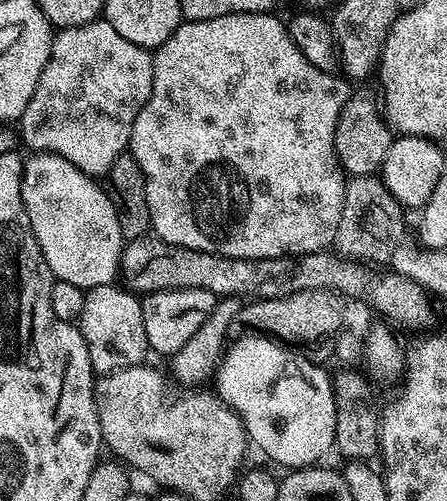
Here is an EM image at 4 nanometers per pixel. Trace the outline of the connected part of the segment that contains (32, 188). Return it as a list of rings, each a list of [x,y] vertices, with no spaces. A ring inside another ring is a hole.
[[[37,151],[37,152],[31,153],[25,159],[24,168],[23,168],[23,180],[22,180],[22,200],[23,200],[23,206],[26,208],[27,215],[30,216],[31,230],[34,232],[35,239],[38,240],[41,257],[46,260],[47,266],[50,268],[53,274],[53,277],[57,281],[68,283],[68,284],[75,284],[78,287],[84,288],[85,290],[89,290],[98,286],[111,285],[115,281],[115,278],[117,277],[118,269],[119,269],[120,254],[124,247],[124,239],[120,232],[120,224],[118,224],[118,216],[117,216],[117,212],[114,211],[113,202],[110,201],[107,191],[101,185],[99,187],[95,182],[97,181],[91,175],[83,173],[80,169],[74,167],[74,164],[71,164],[68,160],[66,160],[65,157],[58,156],[57,154],[50,153],[48,151]]]

